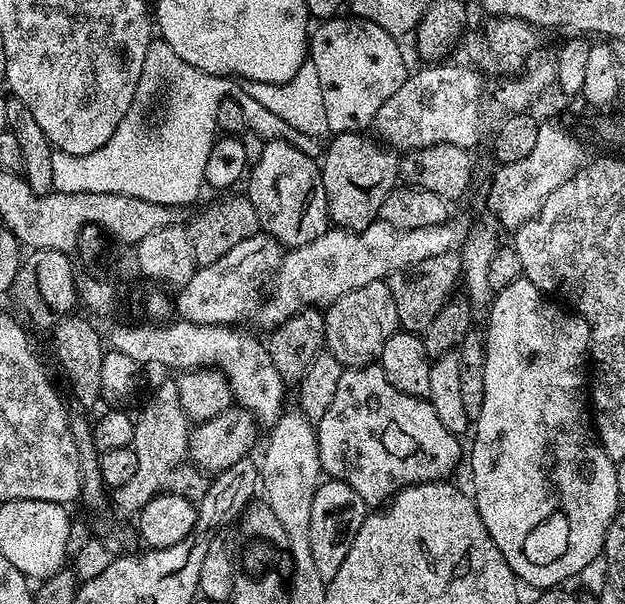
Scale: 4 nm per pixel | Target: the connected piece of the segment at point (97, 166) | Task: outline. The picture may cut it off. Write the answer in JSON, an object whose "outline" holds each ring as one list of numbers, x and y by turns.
{"outline":[[161,41,151,42,144,69,142,70,143,96,150,95,162,79,166,79,166,108,162,111,162,120,151,135,146,135,146,123,138,109,132,109,120,121,116,133,100,149,87,155,64,155,56,153,52,157,52,181,55,191,64,193,116,193,136,197,144,201,152,201,156,205,168,205,175,209,186,207,198,199,198,194,204,191,206,178,204,164,208,161,208,153,212,153,212,145,219,134,216,121,216,109,220,109,220,101,233,96,236,83,233,78,221,75,209,75,192,65,188,65,172,49]]}

